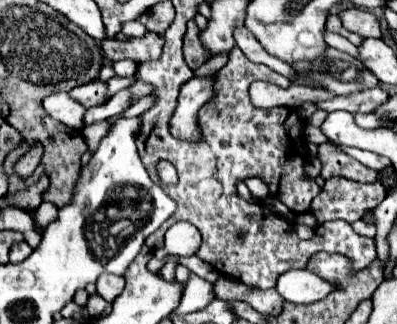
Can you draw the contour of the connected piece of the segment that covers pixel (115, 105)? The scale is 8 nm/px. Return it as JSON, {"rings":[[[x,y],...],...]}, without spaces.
{"rings":[[[120,90],[106,104],[96,106],[96,108],[88,108],[86,116],[84,116],[84,122],[94,124],[94,122],[100,122],[100,120],[108,120],[112,116],[118,116],[130,106],[130,100],[132,100],[132,92],[130,90]]]}

